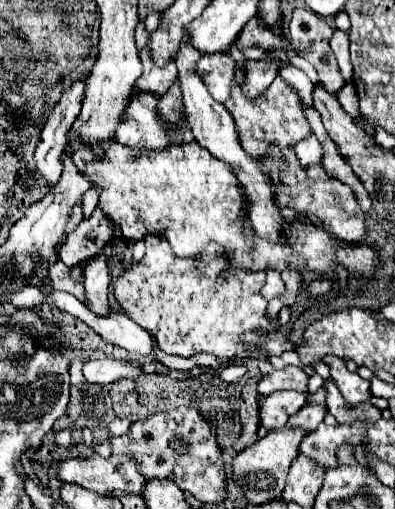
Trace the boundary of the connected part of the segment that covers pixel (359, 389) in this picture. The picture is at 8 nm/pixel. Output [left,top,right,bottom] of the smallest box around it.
[324,356,372,406]

